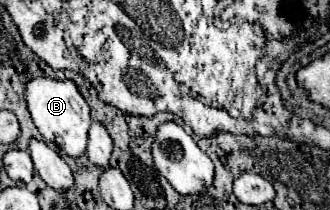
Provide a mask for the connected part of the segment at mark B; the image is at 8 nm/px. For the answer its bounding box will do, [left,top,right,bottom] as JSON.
[26,77,92,157]

